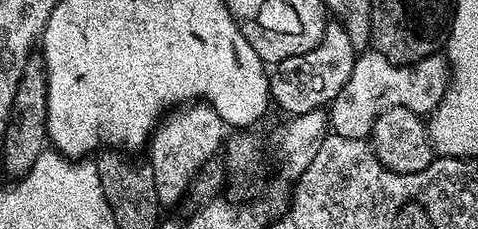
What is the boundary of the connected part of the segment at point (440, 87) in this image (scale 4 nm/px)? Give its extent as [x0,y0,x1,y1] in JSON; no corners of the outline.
[330,52,449,141]

